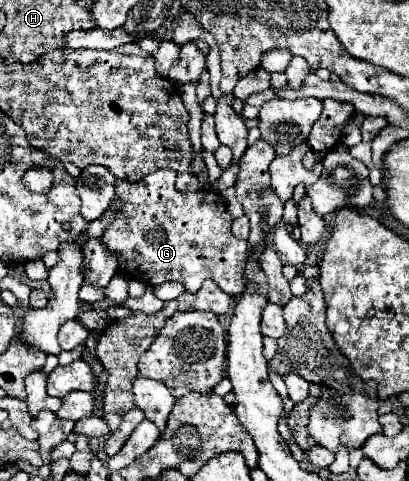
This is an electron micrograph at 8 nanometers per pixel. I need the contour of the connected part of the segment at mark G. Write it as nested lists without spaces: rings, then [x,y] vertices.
[[[158,169],[138,183],[116,181],[114,201],[120,203],[120,209],[116,213],[116,219],[104,229],[100,239],[104,247],[118,257],[118,273],[126,279],[136,279],[152,287],[166,281],[180,281],[190,293],[196,293],[202,287],[204,279],[212,279],[222,291],[230,295],[242,294],[246,288],[244,270],[248,245],[246,241],[238,241],[232,235],[232,215],[226,211],[224,199],[214,189],[180,193],[174,183],[176,171],[170,169]]]

